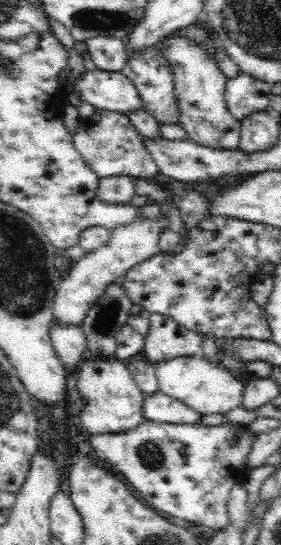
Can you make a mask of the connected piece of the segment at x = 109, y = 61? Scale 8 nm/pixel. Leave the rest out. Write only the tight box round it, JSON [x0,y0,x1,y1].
[86,37,128,73]

